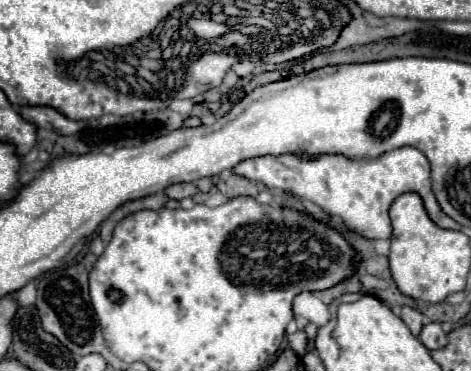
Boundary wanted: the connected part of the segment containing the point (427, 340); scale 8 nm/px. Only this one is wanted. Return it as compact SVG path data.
M428 323L422 327L422 333L420 333L420 341L430 349L430 351L436 351L436 349L442 349L448 341L446 341L446 333L442 331L442 325L440 323Z

